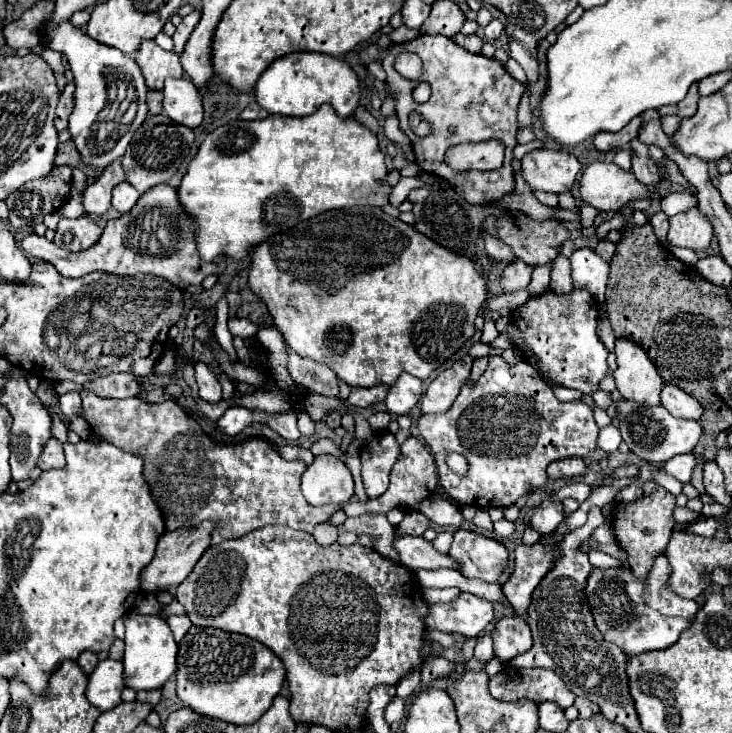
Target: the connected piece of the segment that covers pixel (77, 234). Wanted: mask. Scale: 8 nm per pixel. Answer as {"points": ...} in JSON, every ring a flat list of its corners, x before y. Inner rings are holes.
{"points":[[80,215,76,219,60,219,54,243,64,243,68,251,84,251,98,243,102,229,94,223,90,215]]}

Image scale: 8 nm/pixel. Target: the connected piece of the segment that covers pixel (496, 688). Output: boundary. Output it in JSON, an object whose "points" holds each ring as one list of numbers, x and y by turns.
{"points":[[504,669,490,677,490,695,500,701,530,699,534,703,554,701,562,709,570,707,576,699,566,683,550,669]]}

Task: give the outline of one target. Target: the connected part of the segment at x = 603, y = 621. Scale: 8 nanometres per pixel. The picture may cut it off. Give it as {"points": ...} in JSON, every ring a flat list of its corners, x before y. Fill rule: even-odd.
{"points":[[660,555,648,575,646,581,638,581,630,569,608,569,608,571,598,571,594,569,588,585,586,585,586,595,594,613,594,621,600,629,600,633,606,637,606,641,618,645,628,657,646,653,646,651,656,651,656,649,666,649,674,645,680,637,680,633,692,625,698,605,692,599,682,599,678,597,670,587,670,563,664,555],[638,607,644,607,646,613,638,615]]}

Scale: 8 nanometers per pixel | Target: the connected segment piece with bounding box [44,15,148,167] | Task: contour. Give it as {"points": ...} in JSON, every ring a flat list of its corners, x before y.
{"points":[[52,15,44,19,44,35,46,35,46,45,58,53,62,53,70,65,70,71,74,75,74,83,76,83,76,105,74,105,74,111,70,115,70,123,68,123,68,129,72,133,72,141,76,143,80,155,82,155,82,161,90,167,106,167,110,165,112,161,120,159,124,153,122,151,114,151,114,149,102,149,102,147,94,147,90,145,90,139,92,139,92,125,96,123,96,117,98,113,104,109,104,105,108,103,108,71,110,73,122,73,126,75,134,89,138,91,138,111,142,113,144,111,144,119,148,115,148,105,146,105,146,93,148,93,148,87,144,83,144,77,136,65,136,61,128,55,124,55,122,51,114,49,114,47,108,47,108,45,98,45,92,37,88,37,86,33,82,33,78,27,74,27,70,21,62,21,58,25,52,23]]}

